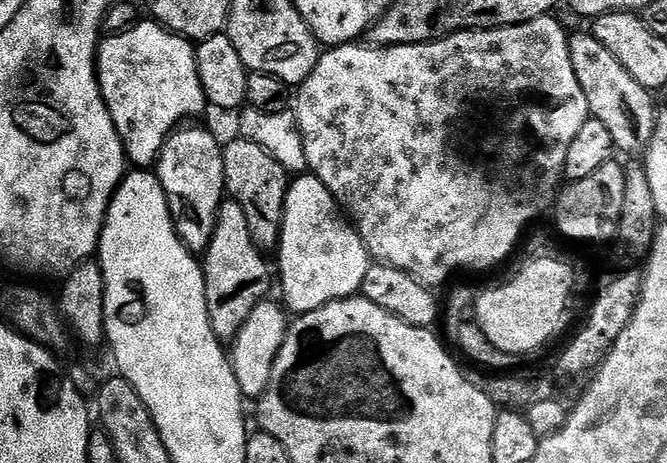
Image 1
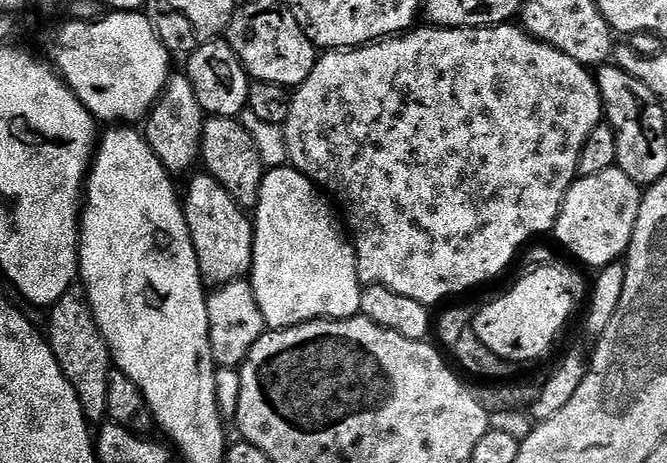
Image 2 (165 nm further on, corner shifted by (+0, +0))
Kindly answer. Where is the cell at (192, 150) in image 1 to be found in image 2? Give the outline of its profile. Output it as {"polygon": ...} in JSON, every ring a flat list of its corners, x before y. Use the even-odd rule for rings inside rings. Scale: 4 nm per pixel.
{"polygon":[[173,75,142,124,142,135,150,150,154,150,154,154,170,174,193,171,192,163,200,160,205,119,206,114,194,94,194,86,190,86,187,75]]}

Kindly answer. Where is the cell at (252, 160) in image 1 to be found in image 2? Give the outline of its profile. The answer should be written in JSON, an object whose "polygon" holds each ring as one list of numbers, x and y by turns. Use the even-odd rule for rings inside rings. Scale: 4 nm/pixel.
{"polygon":[[208,116,205,119,200,143,200,160,202,165,204,164,203,171,223,186,226,194,234,198,239,208,255,209,266,169,254,146,254,138,246,134,239,119,230,116]]}

